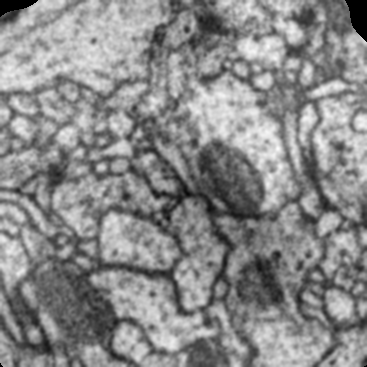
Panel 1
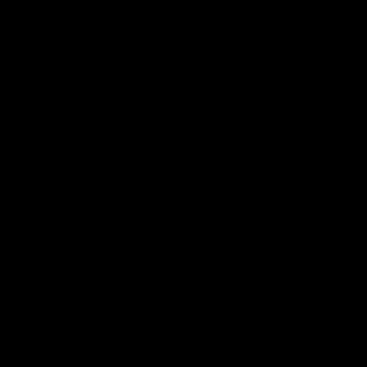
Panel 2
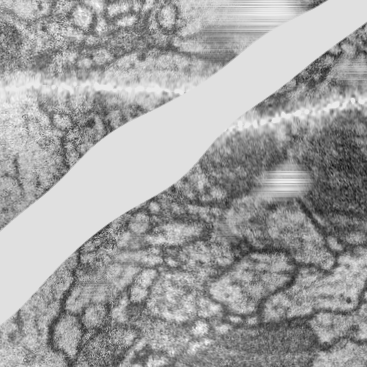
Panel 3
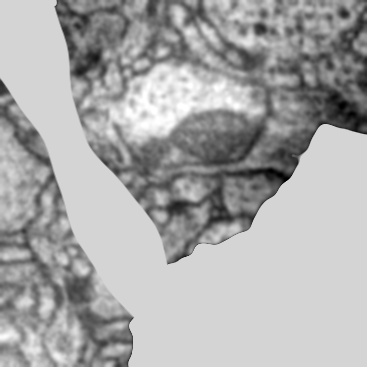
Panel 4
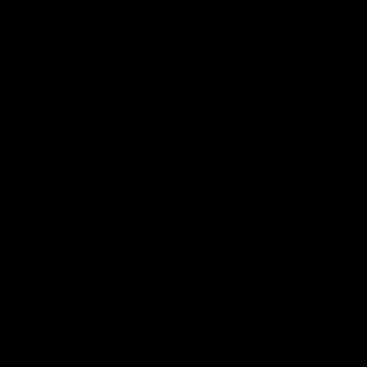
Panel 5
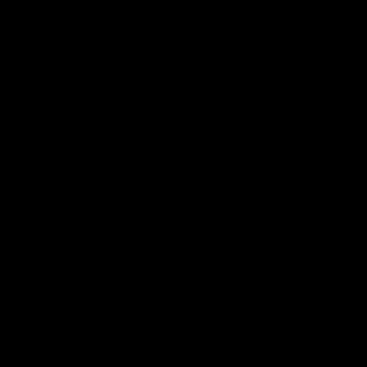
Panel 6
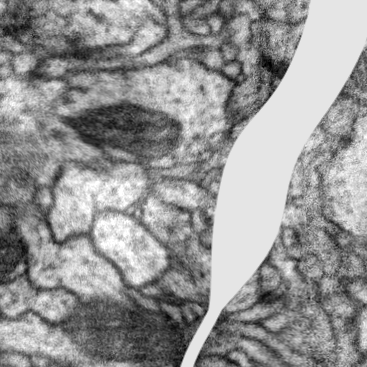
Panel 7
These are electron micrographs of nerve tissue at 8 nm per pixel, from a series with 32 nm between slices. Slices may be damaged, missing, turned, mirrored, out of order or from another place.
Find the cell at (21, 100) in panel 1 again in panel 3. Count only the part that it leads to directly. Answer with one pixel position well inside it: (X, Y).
(78, 297)

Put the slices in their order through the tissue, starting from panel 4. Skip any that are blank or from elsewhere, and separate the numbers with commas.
4, 1, 7, 3

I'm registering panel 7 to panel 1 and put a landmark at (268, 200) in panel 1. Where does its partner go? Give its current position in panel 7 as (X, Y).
(87, 107)

